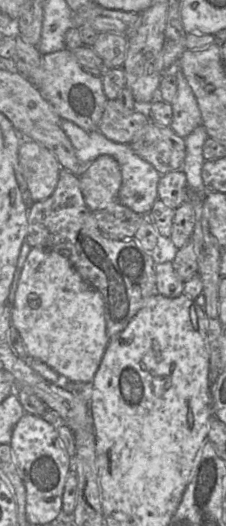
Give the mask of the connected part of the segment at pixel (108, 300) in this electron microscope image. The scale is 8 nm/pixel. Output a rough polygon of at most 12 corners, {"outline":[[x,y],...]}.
{"outline":[[60,170],[25,240],[101,293],[109,339],[158,294],[152,254],[103,235]]}

